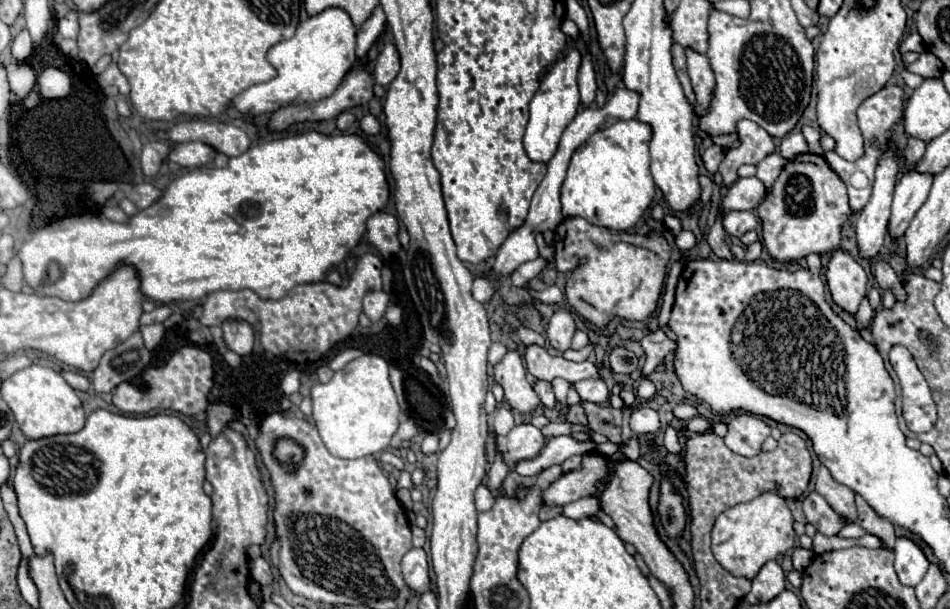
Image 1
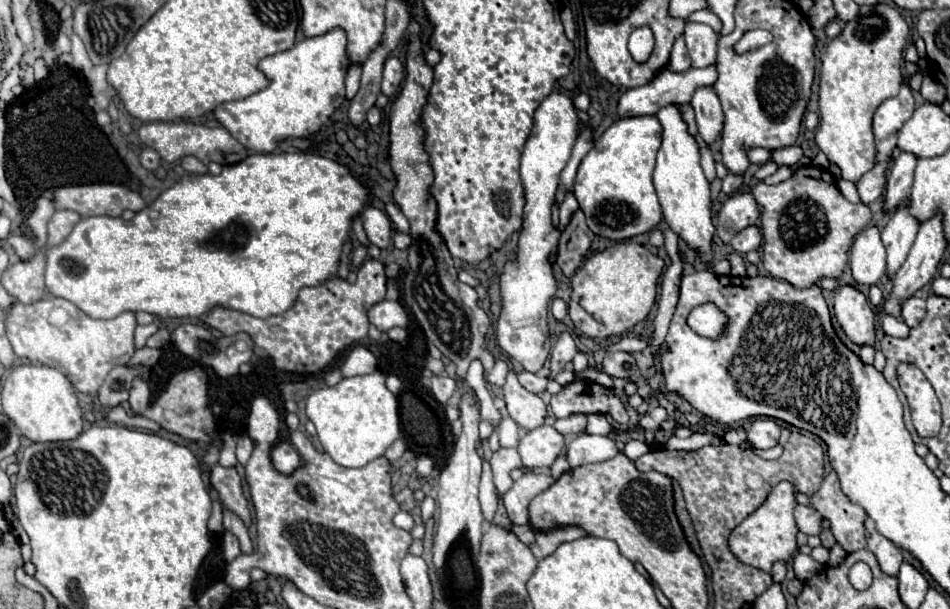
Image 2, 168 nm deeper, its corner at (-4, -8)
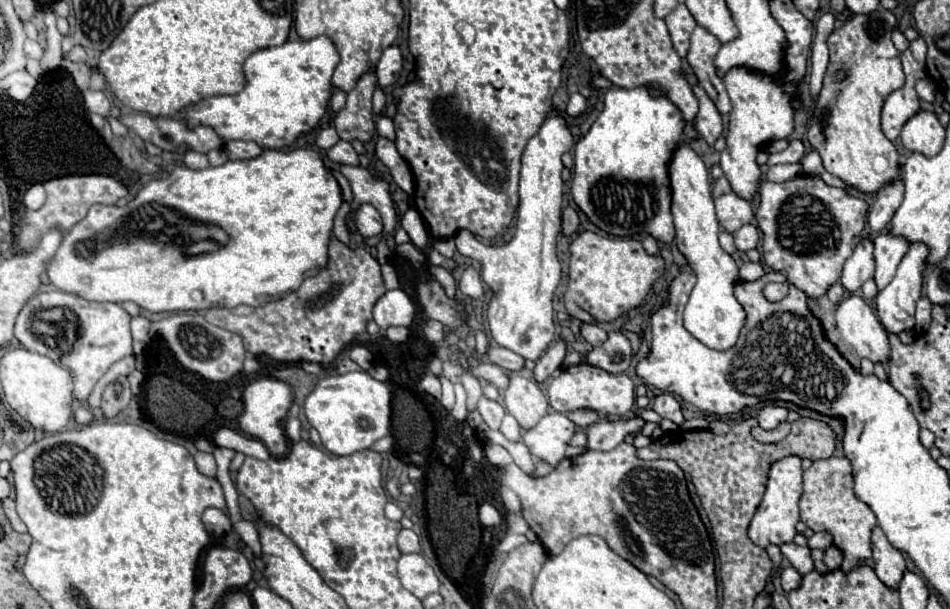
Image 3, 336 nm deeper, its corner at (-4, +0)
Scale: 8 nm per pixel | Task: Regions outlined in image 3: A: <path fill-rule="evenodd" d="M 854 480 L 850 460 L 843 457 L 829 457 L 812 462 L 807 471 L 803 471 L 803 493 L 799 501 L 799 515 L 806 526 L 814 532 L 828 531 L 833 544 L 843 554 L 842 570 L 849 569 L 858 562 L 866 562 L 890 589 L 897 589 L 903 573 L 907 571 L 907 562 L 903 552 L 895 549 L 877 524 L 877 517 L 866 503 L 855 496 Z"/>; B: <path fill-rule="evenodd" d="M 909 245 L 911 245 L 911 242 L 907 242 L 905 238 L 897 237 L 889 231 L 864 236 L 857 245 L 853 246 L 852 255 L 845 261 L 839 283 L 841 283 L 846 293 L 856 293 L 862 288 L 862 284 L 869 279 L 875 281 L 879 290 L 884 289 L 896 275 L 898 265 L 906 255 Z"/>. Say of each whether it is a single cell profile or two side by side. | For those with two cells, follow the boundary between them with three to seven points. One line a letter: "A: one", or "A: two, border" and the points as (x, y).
A: two, border (876, 523), (870, 534), (873, 565)
B: two, border (872, 236), (872, 254), (875, 261), (873, 278)

